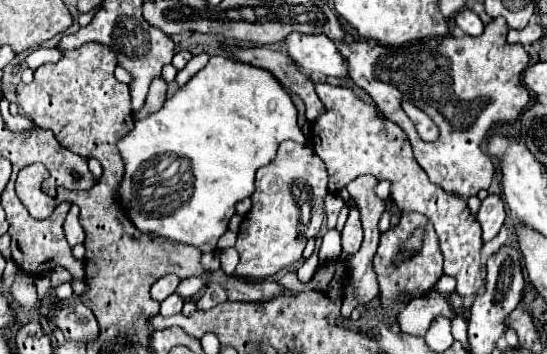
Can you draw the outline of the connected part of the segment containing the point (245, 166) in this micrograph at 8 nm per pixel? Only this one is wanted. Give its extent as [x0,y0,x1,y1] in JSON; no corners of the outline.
[119,55,305,253]

